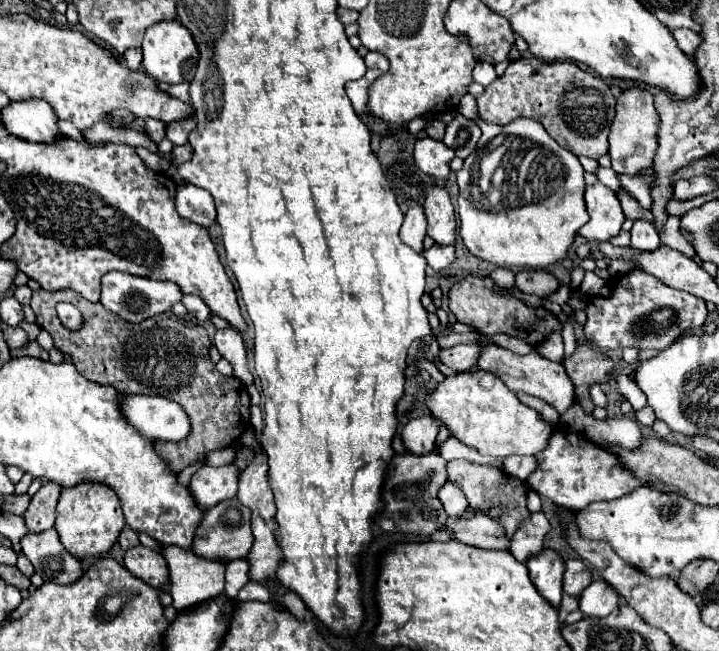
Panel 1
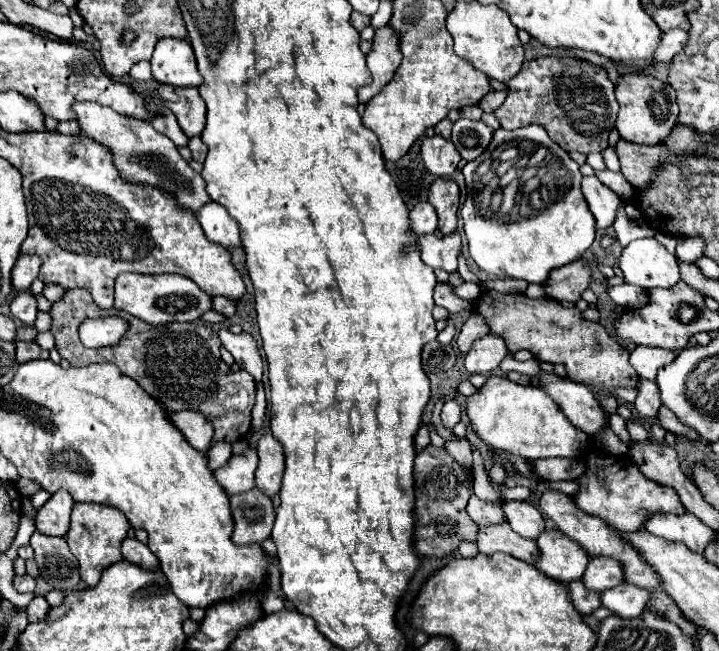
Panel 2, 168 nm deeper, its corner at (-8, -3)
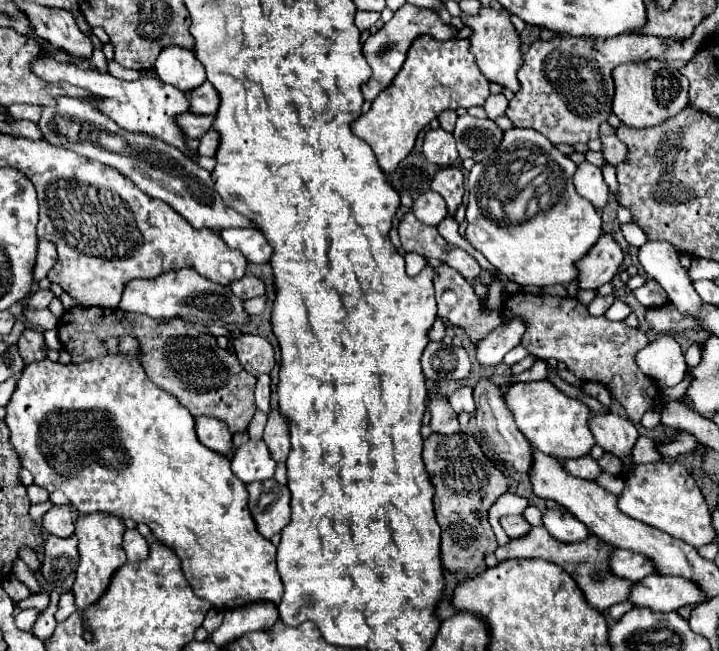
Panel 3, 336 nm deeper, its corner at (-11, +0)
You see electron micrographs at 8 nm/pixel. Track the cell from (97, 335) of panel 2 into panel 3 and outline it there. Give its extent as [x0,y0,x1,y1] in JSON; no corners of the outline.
[6,336,284,610]

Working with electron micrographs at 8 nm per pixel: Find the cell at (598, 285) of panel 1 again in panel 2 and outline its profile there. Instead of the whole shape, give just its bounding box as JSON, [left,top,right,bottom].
[607,285,647,309]

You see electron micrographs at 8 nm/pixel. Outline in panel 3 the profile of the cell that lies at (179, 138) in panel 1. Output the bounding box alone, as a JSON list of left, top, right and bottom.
[188,82,220,114]

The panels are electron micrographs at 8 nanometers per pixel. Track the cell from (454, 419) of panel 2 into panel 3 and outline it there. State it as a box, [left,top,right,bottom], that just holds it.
[450,386,474,412]

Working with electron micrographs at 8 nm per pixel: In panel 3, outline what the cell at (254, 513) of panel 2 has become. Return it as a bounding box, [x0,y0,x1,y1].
[250,478,290,538]

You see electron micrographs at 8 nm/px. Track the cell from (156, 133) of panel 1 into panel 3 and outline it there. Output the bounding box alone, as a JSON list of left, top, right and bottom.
[176,112,214,138]

